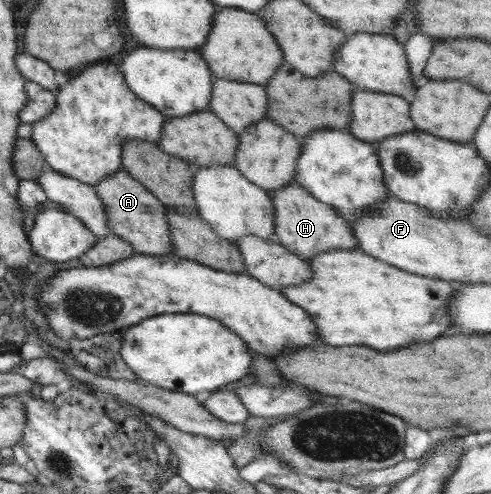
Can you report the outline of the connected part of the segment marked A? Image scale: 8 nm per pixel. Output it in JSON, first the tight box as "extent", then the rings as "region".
{"extent":[95,169,173,255],"region":[[[121,169],[96,184],[95,188],[104,203],[104,213],[106,213],[113,234],[129,242],[136,253],[144,255],[173,254],[167,208],[139,180]]]}

